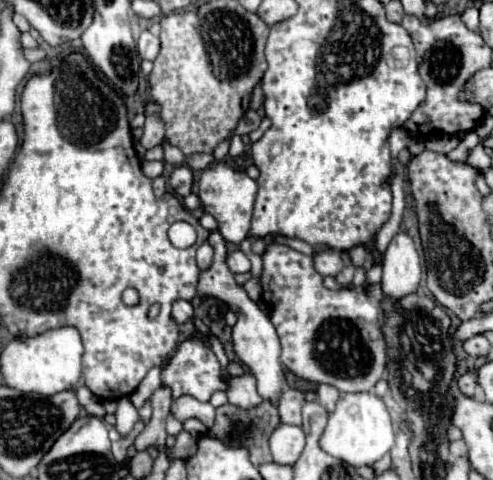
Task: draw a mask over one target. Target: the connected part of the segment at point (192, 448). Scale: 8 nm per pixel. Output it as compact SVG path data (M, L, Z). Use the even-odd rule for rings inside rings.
M181 431L181 433L177 435L175 447L173 447L173 449L167 449L167 453L169 453L171 457L177 457L177 459L187 459L187 457L191 457L195 451L197 451L197 441L195 441L195 437L191 437L187 431Z

